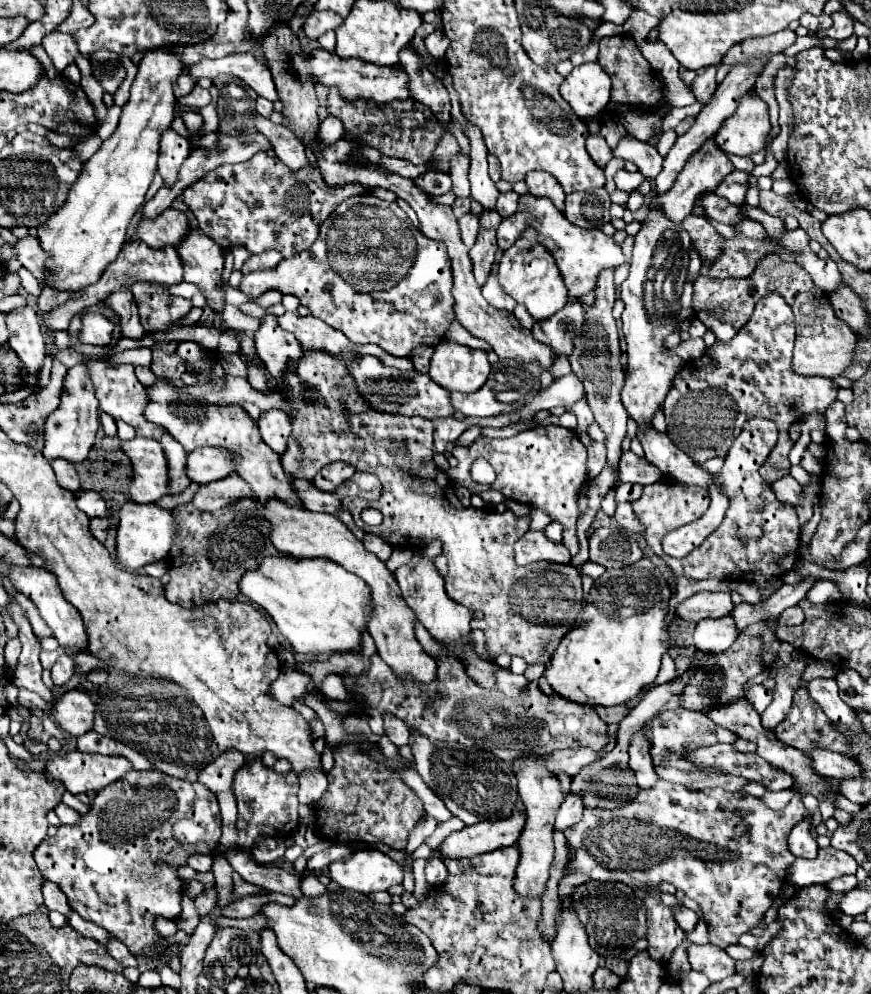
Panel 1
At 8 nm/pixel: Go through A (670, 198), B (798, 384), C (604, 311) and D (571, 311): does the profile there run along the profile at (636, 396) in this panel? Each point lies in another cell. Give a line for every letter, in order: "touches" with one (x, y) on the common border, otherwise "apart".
A: touches (665, 216)
B: touches (671, 383)
C: touches (620, 395)
D: apart

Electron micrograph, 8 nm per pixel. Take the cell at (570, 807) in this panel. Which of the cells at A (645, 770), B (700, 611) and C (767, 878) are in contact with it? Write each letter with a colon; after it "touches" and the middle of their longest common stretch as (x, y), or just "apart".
A: apart
B: apart
C: touches (576, 822)

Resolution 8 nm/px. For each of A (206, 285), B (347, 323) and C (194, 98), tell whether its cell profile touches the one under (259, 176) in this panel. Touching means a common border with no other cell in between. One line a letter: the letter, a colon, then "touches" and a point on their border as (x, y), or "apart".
A: touches (210, 237)
B: touches (312, 243)
C: apart

